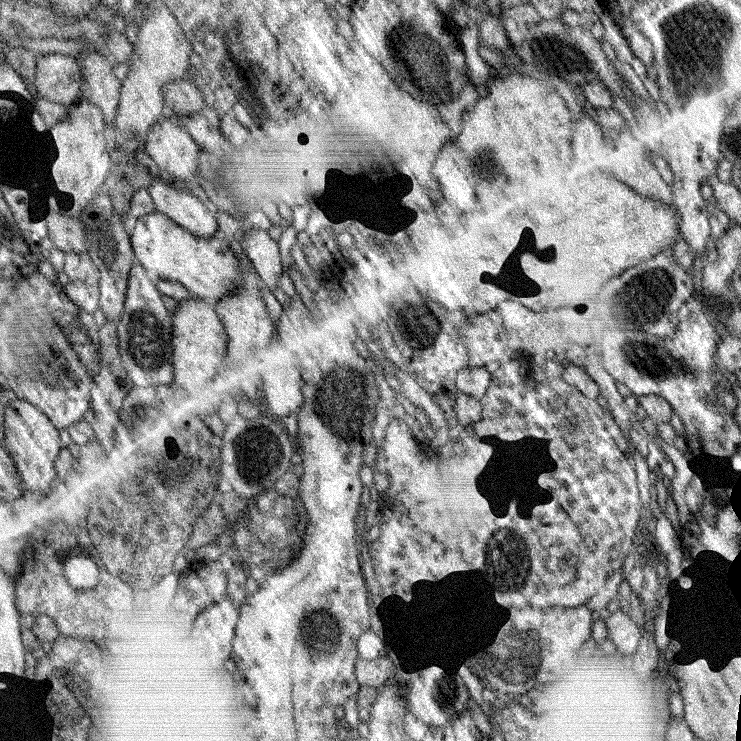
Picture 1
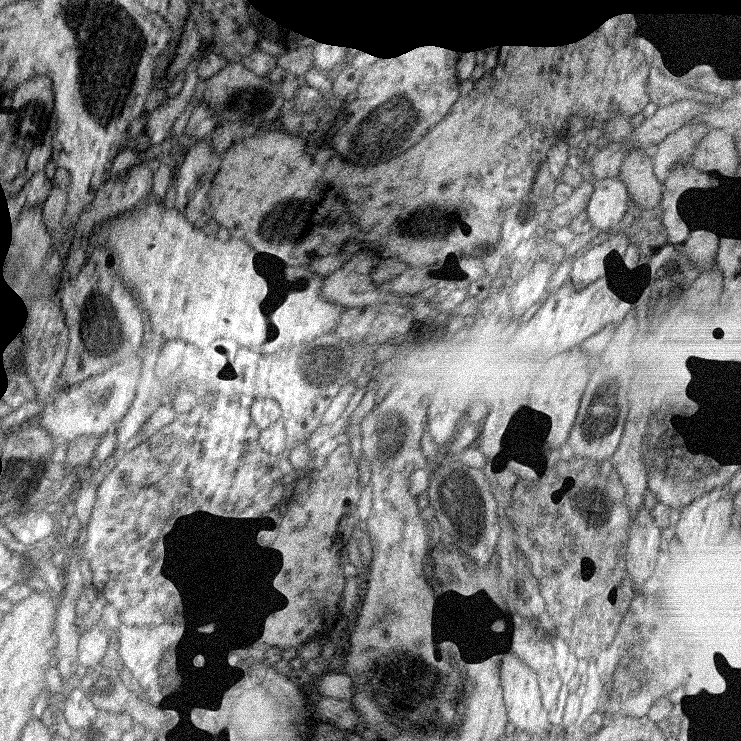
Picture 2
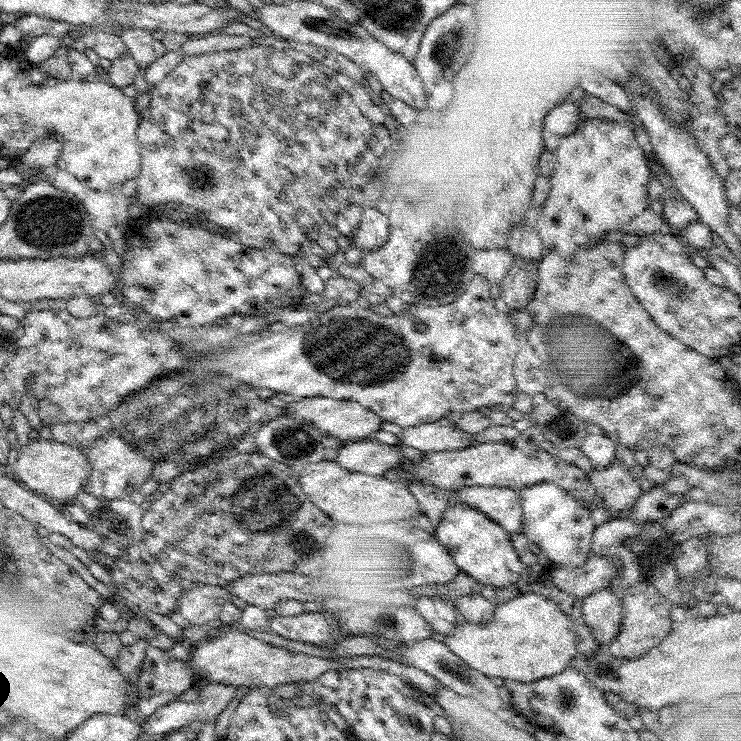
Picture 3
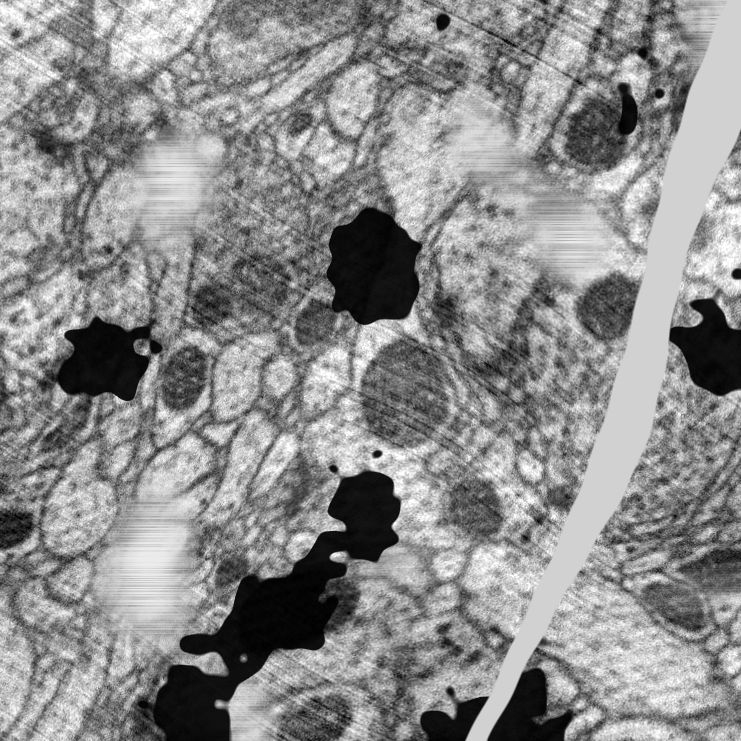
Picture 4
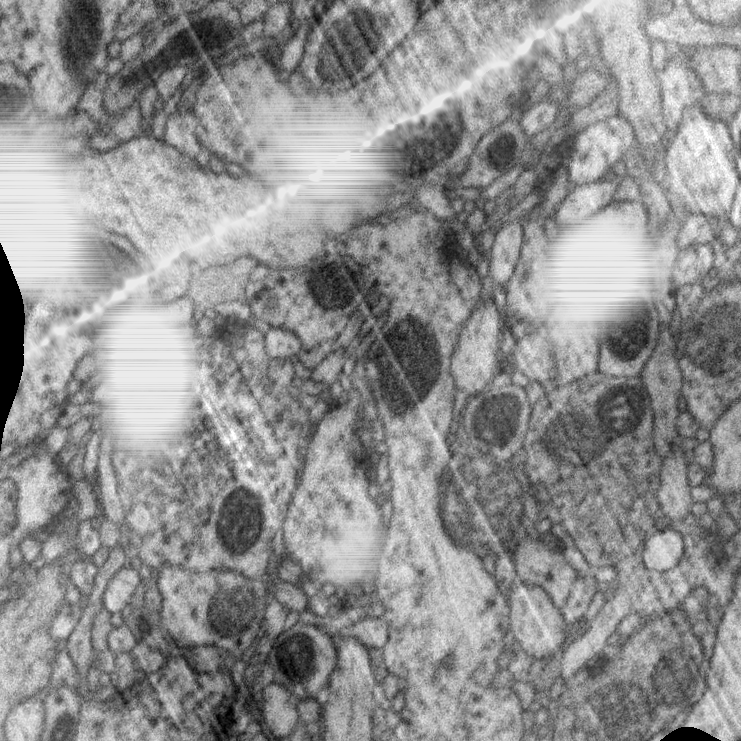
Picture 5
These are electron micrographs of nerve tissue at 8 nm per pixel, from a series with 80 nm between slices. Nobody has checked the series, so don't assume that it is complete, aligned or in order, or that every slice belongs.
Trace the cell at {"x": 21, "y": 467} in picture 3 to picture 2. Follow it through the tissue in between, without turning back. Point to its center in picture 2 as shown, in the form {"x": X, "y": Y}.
{"x": 522, "y": 695}

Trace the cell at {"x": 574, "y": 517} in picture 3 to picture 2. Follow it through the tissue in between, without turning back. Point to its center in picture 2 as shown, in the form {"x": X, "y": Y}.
{"x": 610, "y": 202}

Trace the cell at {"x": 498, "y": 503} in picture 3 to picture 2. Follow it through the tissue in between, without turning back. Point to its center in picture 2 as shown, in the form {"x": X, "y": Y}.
{"x": 592, "y": 265}

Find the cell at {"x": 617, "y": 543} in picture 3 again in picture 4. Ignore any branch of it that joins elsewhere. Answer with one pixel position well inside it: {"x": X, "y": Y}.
{"x": 122, "y": 660}

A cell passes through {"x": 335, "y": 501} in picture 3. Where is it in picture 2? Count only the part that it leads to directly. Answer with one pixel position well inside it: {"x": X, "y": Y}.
{"x": 557, "y": 391}

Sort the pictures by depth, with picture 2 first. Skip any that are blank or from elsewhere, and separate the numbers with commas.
2, 1, 5, 4, 3

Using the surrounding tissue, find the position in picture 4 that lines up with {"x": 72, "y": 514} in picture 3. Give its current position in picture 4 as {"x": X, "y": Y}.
{"x": 312, "y": 91}

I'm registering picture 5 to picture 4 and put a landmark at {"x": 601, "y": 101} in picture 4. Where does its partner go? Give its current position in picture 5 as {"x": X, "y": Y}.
{"x": 302, "y": 688}

